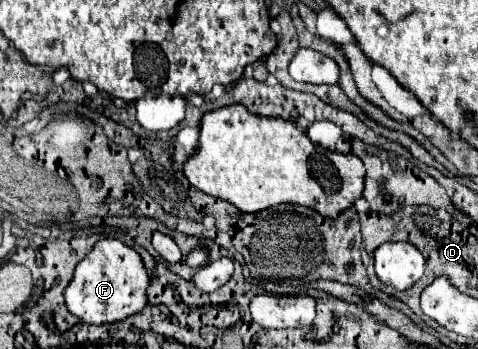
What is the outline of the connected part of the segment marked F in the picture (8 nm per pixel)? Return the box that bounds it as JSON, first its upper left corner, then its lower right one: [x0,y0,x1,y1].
[64,239,150,323]

